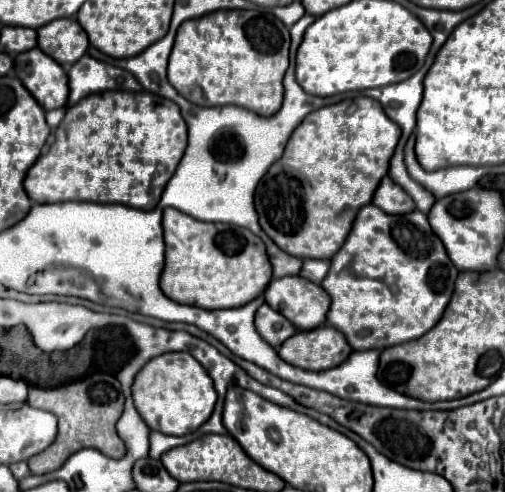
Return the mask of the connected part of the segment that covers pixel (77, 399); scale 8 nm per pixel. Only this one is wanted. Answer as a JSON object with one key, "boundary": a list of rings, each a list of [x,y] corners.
{"boundary":[[[90,374],[78,382],[44,390],[30,388],[28,404],[40,410],[48,410],[58,416],[58,436],[50,448],[32,456],[28,460],[32,474],[48,474],[62,466],[74,452],[82,448],[96,448],[110,458],[126,456],[126,444],[116,434],[116,422],[124,410],[124,396],[120,390],[120,382],[112,374]]]}

